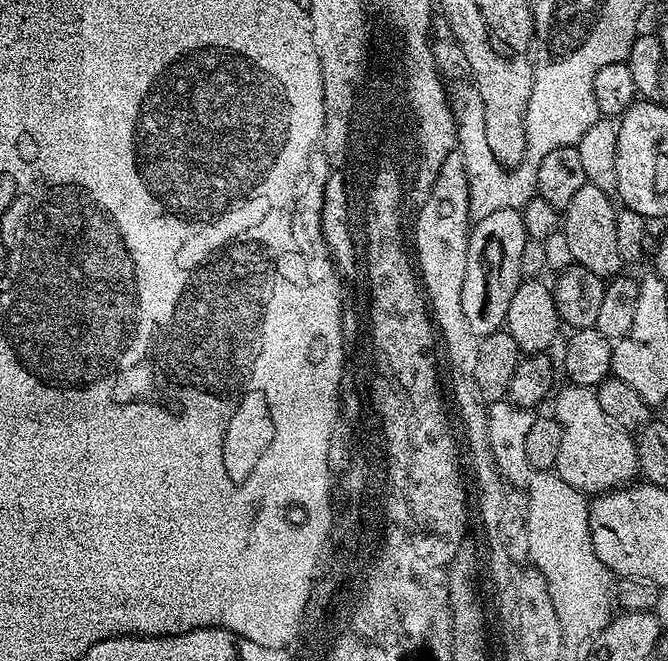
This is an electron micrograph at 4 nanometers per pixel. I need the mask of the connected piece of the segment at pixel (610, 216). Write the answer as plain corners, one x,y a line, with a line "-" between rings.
585,182
582,190
576,191
574,198
570,198
567,208
562,212
562,231
566,236
567,245
570,246
573,261
603,278
615,277
622,267
616,230
618,208
614,200
612,205
612,200
613,197
609,193

